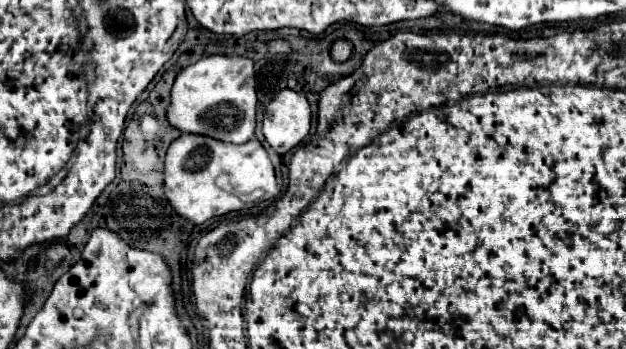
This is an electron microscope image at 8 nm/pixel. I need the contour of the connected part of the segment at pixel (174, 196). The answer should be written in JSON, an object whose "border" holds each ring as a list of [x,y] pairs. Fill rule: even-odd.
{"border":[[[180,135],[166,151],[164,195],[172,209],[192,225],[200,225],[212,217],[222,217],[230,211],[244,209],[244,203],[238,195],[248,195],[256,189],[262,189],[268,197],[278,197],[280,193],[272,161],[256,139],[250,139],[244,145],[230,145],[202,135]],[[222,173],[228,173],[230,185],[236,193],[226,193],[216,185],[216,179]]]}

